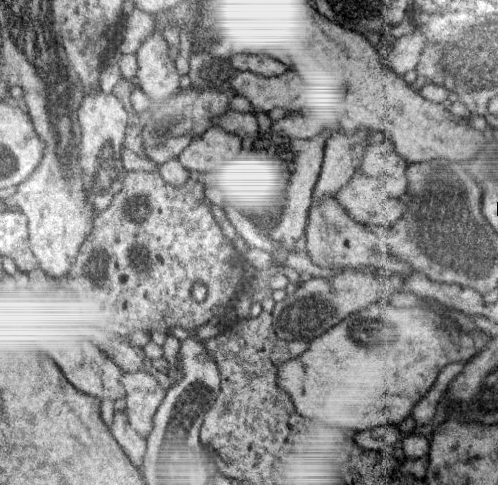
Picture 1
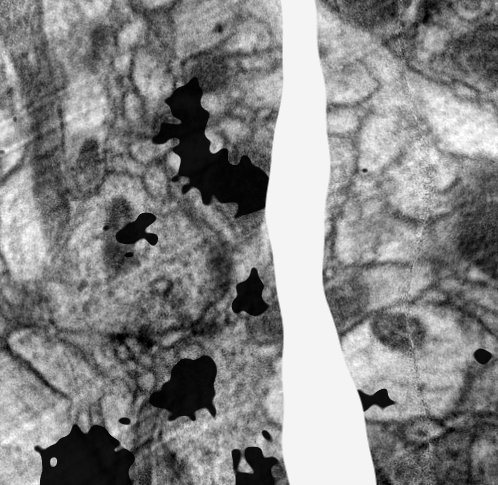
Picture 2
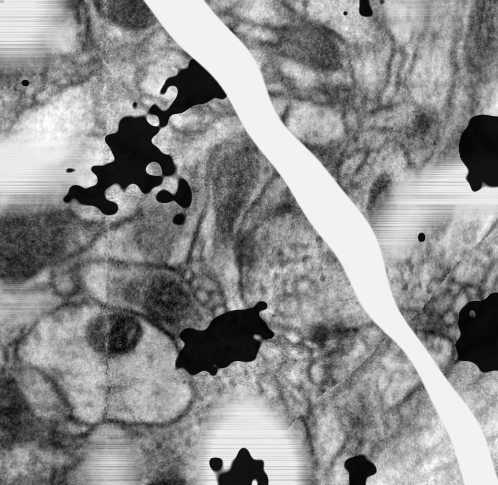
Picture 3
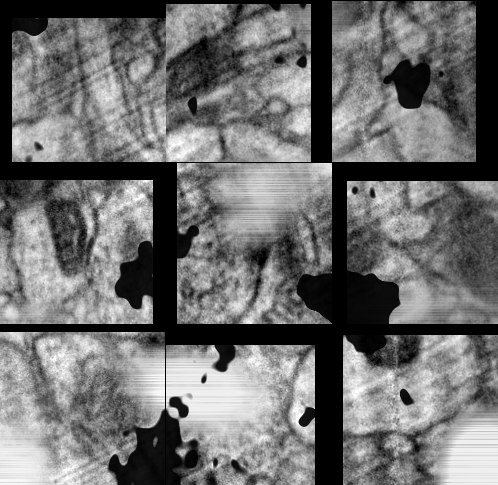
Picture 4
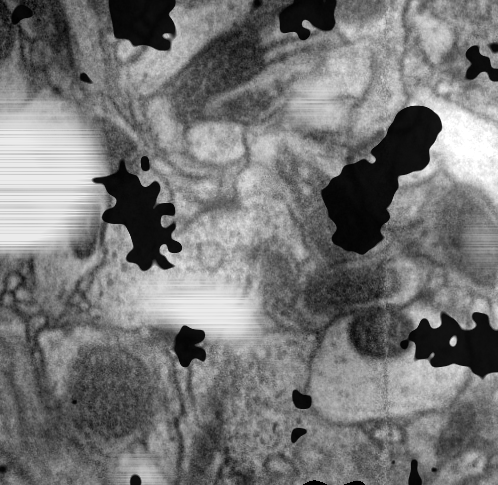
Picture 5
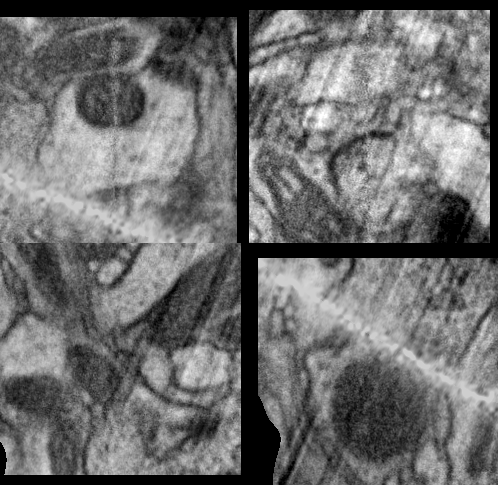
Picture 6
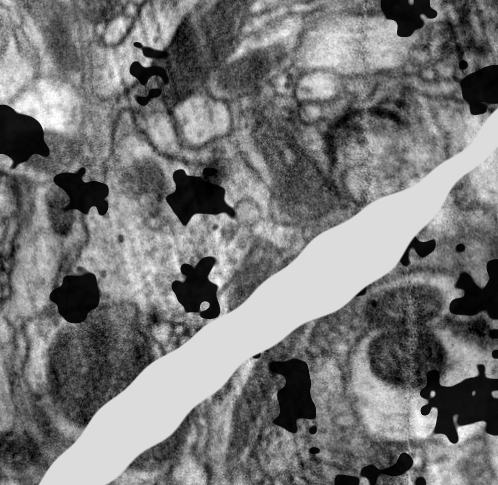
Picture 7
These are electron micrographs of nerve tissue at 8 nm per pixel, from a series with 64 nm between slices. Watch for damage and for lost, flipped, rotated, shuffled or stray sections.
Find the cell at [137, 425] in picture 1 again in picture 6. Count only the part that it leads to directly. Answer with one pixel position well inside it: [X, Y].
[432, 466]

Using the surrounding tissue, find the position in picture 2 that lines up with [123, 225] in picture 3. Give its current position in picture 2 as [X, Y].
[410, 222]

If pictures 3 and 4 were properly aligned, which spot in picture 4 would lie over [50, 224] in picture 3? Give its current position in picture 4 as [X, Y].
[451, 241]

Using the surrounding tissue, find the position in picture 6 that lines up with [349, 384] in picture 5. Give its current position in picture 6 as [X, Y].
[78, 153]

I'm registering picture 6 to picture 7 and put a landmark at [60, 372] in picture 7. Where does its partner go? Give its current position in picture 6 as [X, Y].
[342, 406]

